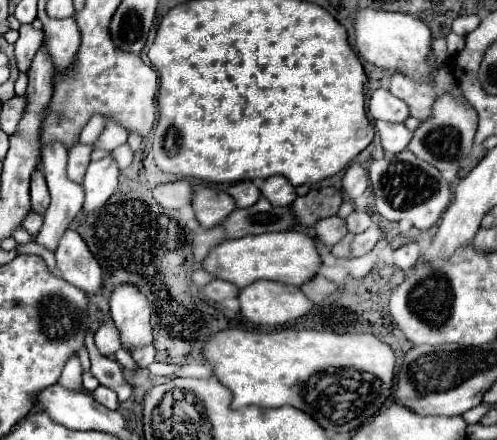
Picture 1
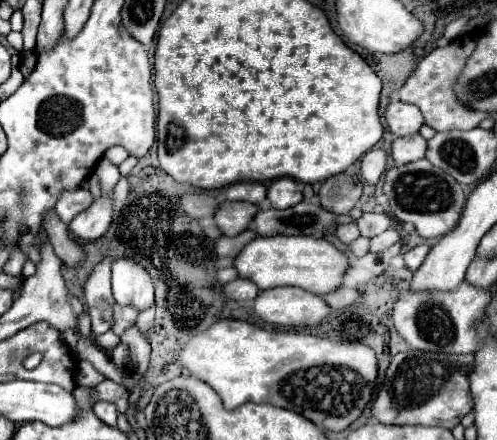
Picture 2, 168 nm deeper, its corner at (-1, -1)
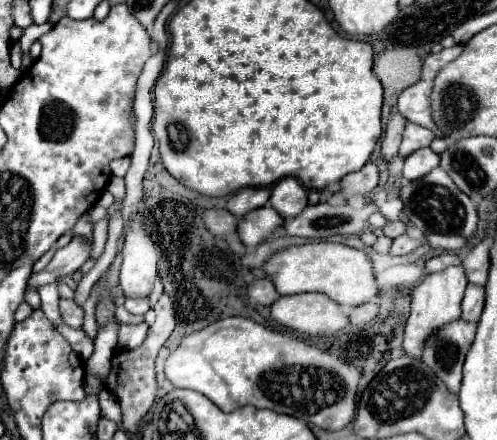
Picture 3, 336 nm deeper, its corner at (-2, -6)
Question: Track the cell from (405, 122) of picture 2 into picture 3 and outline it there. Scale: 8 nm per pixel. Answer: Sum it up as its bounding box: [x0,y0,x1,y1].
[398,122,434,158]

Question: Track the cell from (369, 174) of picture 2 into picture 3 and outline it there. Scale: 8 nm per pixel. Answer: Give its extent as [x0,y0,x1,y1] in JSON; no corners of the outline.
[382,112,408,164]

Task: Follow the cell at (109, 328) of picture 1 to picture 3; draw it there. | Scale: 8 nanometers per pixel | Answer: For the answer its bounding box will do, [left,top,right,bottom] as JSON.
[126,298,150,312]

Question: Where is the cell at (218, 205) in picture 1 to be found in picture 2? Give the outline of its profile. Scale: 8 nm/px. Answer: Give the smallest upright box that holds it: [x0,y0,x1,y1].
[213,201,257,237]

